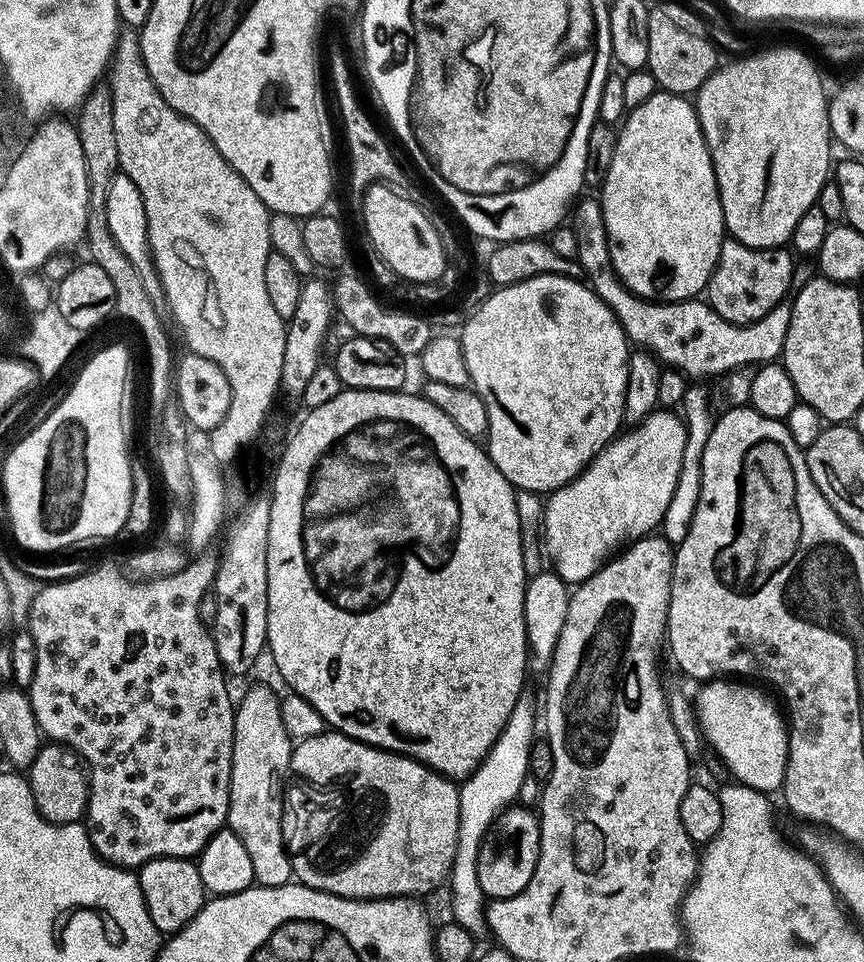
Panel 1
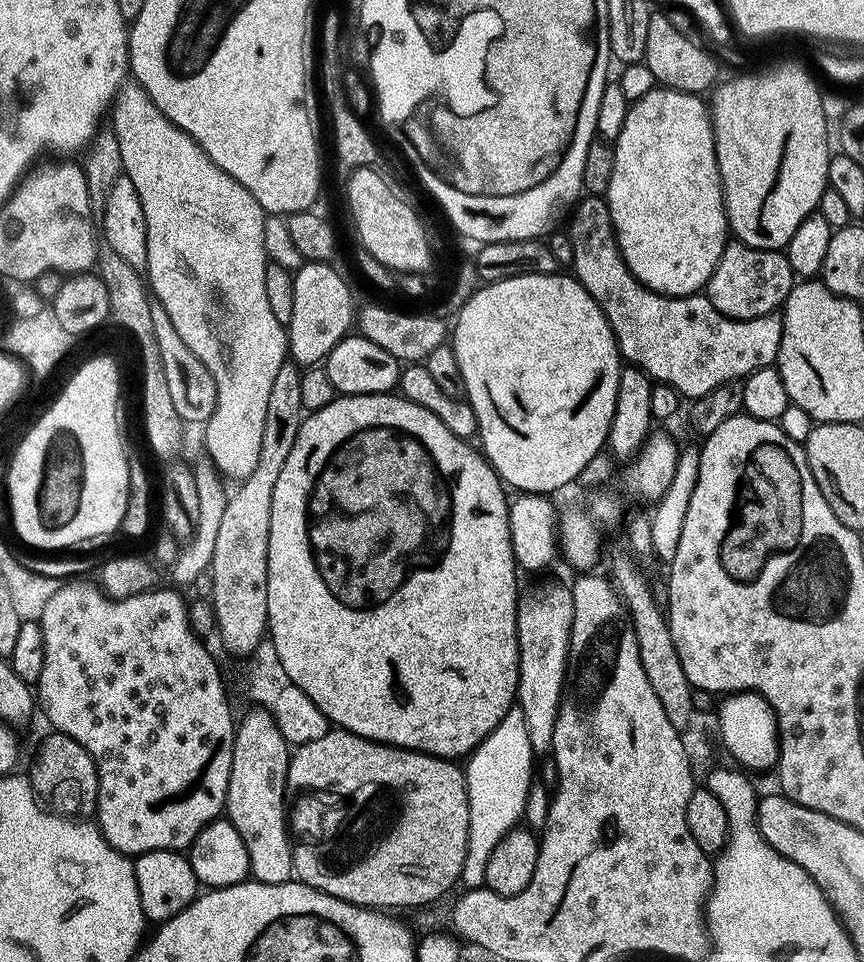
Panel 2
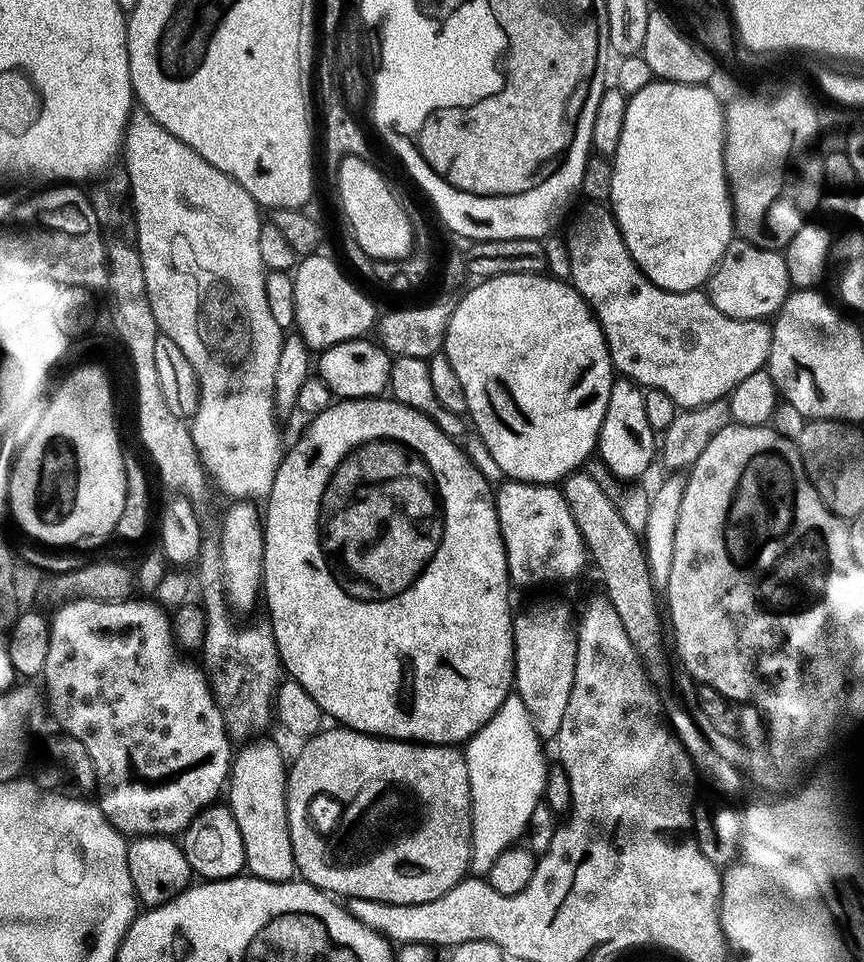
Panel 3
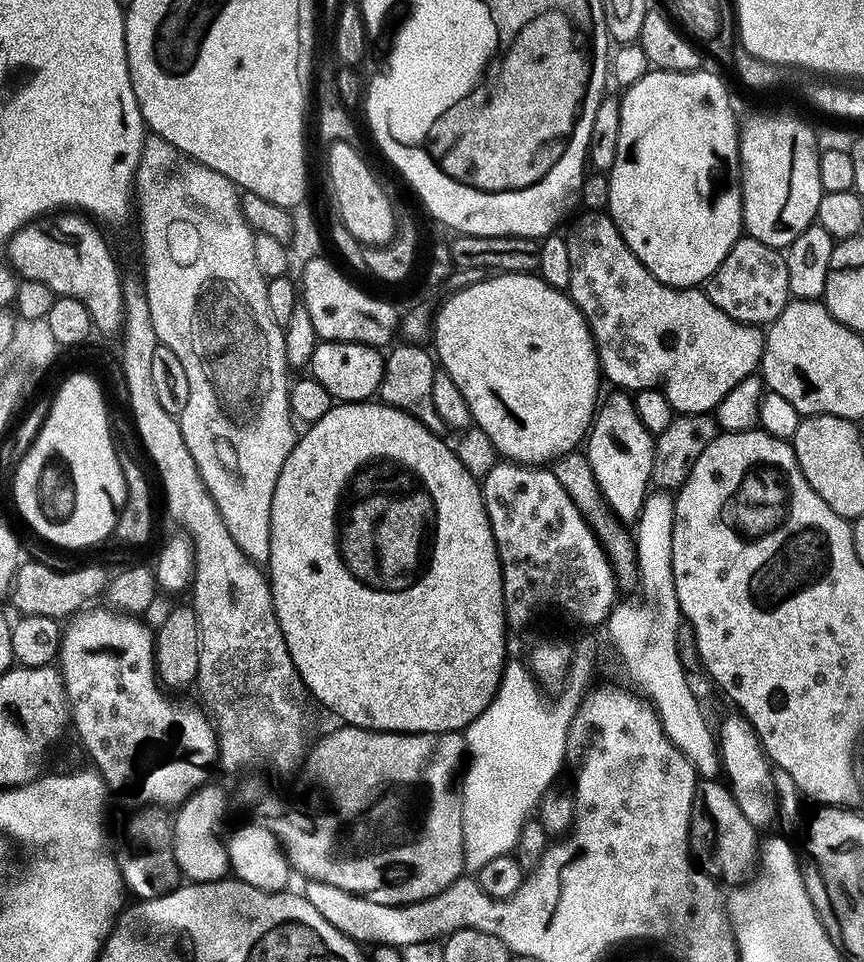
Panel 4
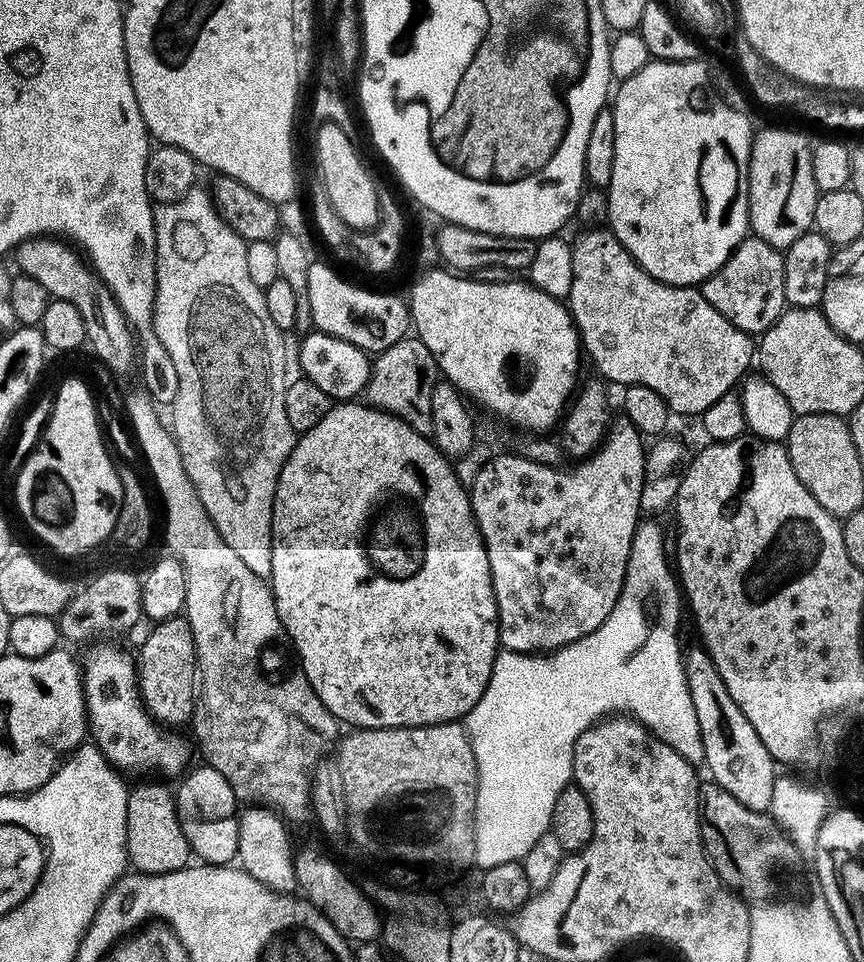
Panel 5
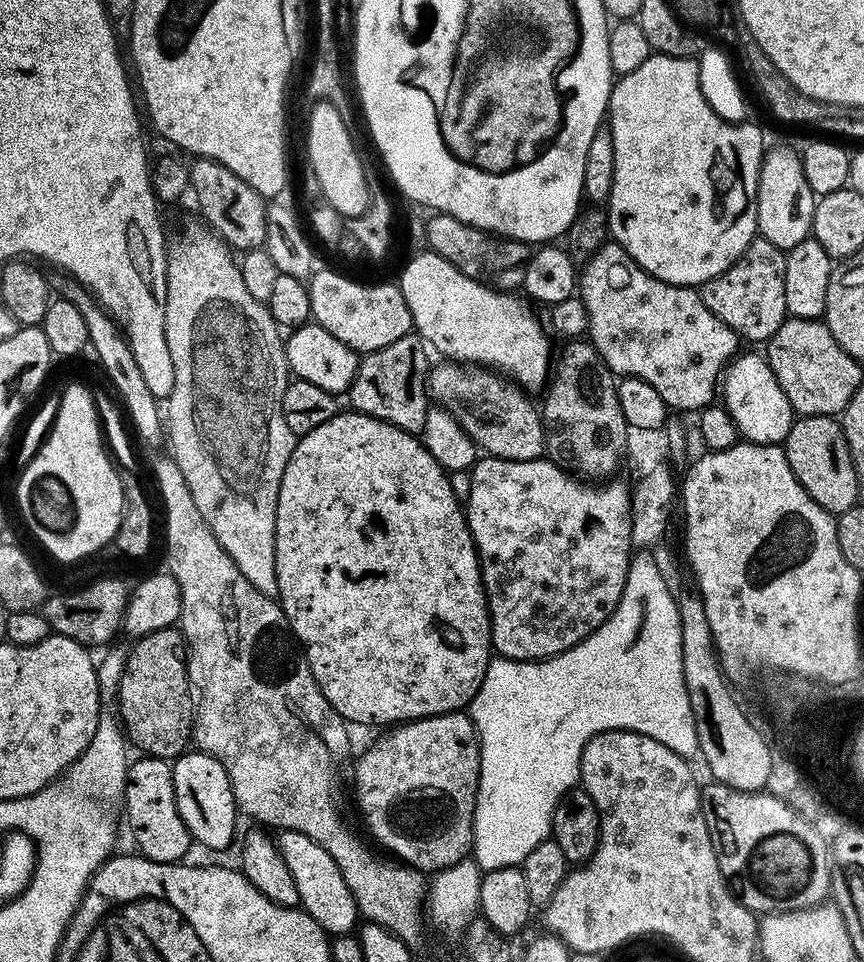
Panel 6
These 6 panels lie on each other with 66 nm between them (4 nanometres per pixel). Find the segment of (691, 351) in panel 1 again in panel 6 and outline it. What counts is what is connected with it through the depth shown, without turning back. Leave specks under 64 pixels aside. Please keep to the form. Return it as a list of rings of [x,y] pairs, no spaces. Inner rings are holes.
[[[607,242],[582,264],[578,272],[578,299],[586,306],[587,339],[617,377],[632,377],[654,386],[669,409],[680,414],[699,413],[717,399],[718,385],[729,364],[737,355],[738,337],[726,322],[706,310],[699,291],[692,286],[667,284],[649,274],[621,244]]]

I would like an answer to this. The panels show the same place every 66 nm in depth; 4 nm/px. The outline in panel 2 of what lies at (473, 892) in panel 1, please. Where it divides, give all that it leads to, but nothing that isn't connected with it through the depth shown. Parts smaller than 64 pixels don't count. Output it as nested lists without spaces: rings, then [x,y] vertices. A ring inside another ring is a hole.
[[[514,706],[504,720],[480,743],[466,760],[468,777],[468,805],[470,806],[470,834],[468,853],[462,866],[460,880],[465,889],[484,884],[486,862],[494,846],[511,828],[521,823],[520,815],[528,804],[528,791],[534,784],[534,753],[531,748],[523,712]]]

